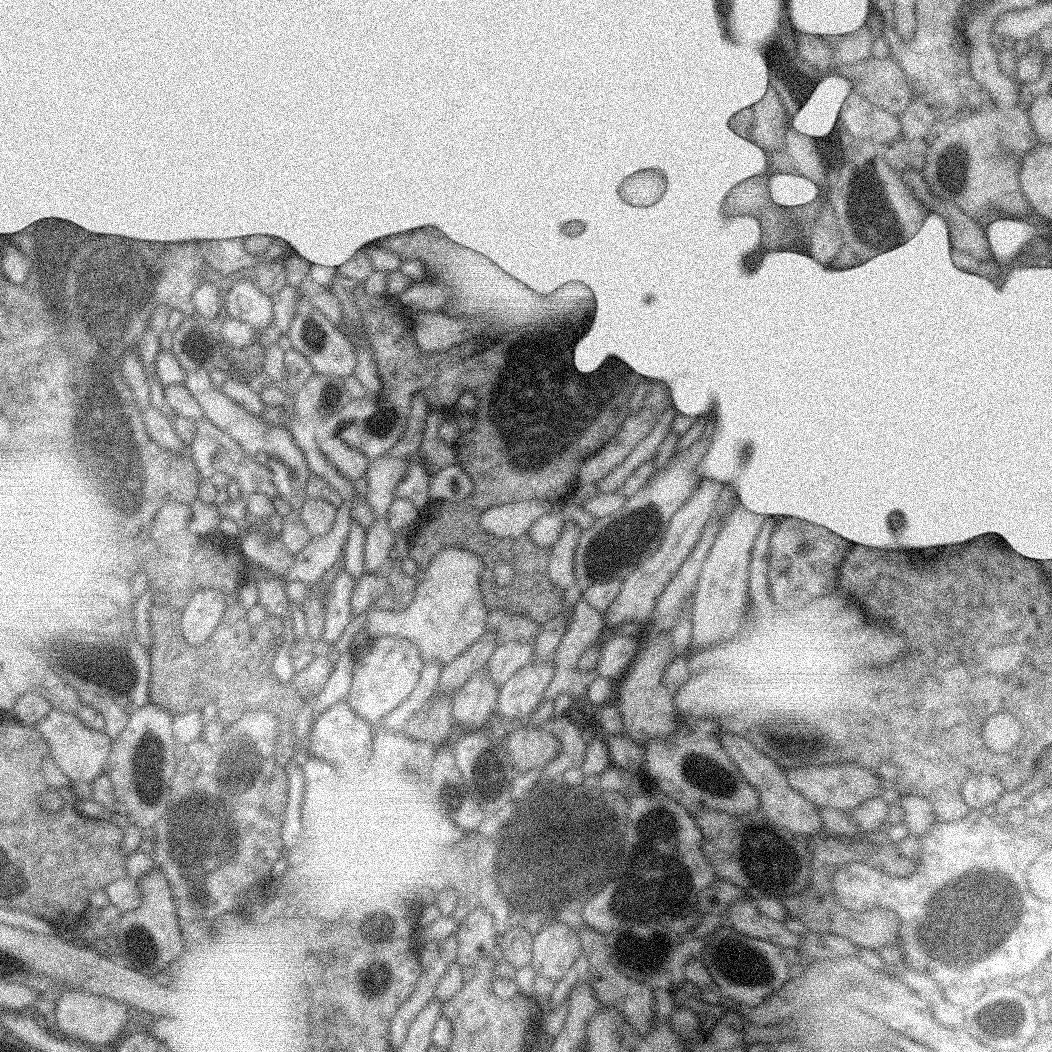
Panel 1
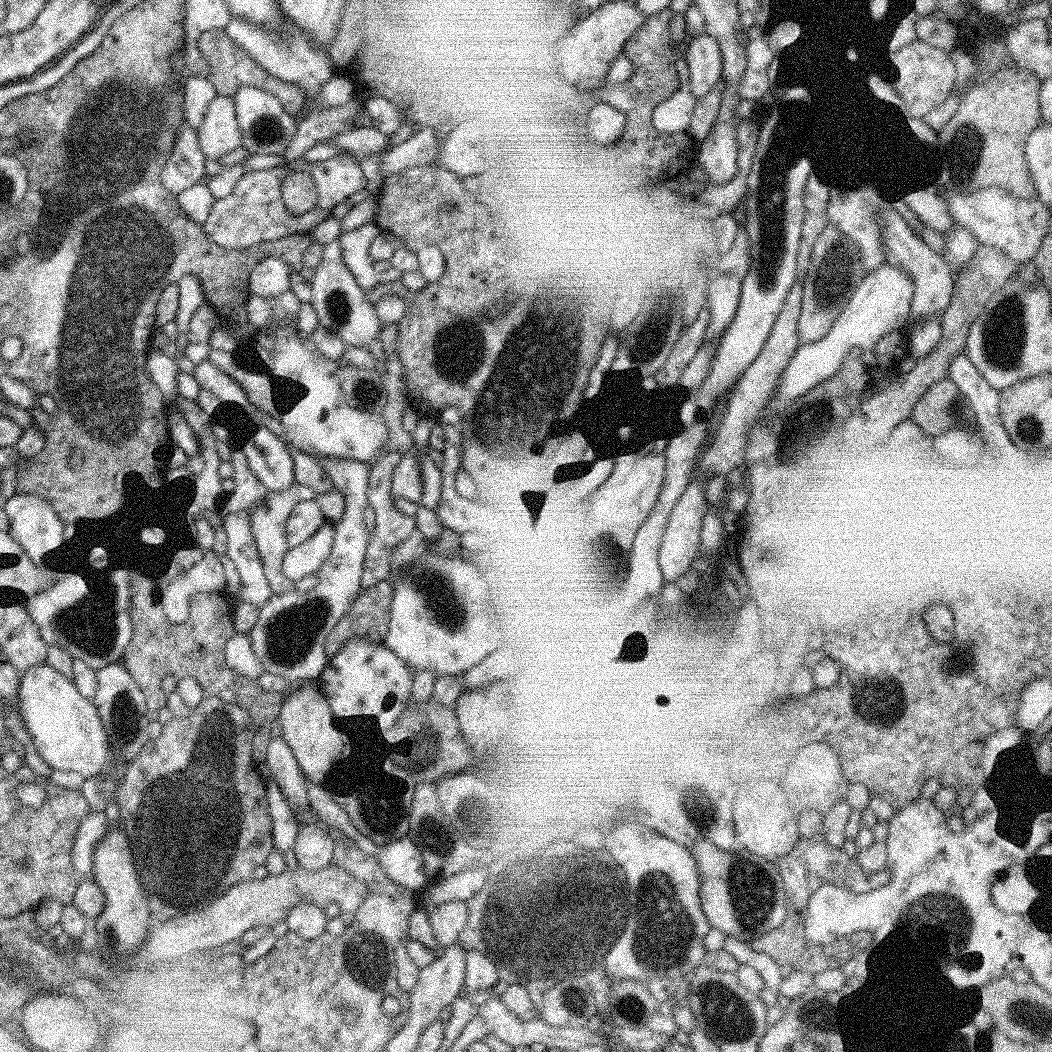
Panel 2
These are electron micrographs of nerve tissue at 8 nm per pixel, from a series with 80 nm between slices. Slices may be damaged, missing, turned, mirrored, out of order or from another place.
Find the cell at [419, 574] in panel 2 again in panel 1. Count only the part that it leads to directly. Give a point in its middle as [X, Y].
[446, 616]

